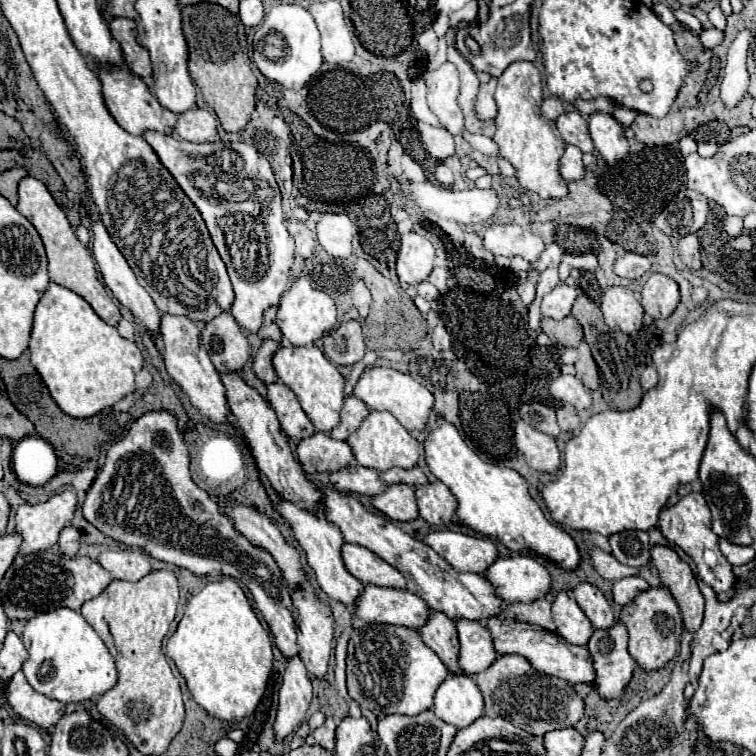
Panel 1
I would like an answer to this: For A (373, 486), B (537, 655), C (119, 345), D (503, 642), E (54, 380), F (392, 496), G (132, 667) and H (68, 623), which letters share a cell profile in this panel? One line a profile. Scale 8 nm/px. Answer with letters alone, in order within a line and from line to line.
A
B D
C E
F
G
H

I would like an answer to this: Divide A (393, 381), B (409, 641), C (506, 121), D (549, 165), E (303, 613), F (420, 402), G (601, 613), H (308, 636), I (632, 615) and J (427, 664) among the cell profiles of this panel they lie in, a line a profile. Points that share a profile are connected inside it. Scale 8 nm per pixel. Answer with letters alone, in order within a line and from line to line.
A F
B J
C D
E H
G
I

